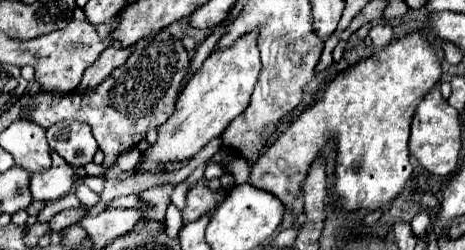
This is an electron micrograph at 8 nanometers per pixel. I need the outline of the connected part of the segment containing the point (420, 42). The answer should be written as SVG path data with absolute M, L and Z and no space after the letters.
M409 33L385 49L373 53L367 59L361 59L341 71L325 89L323 97L317 99L309 109L305 109L289 127L283 131L273 145L269 145L257 161L251 163L249 183L257 189L271 191L277 195L289 211L303 213L303 181L307 169L315 157L327 155L329 139L335 139L337 159L335 159L335 181L333 195L335 203L343 205L345 211L369 211L379 209L391 203L405 187L407 179L413 173L409 161L409 127L415 113L415 107L423 97L439 83L441 79L441 61L435 55L433 47L421 33Z

